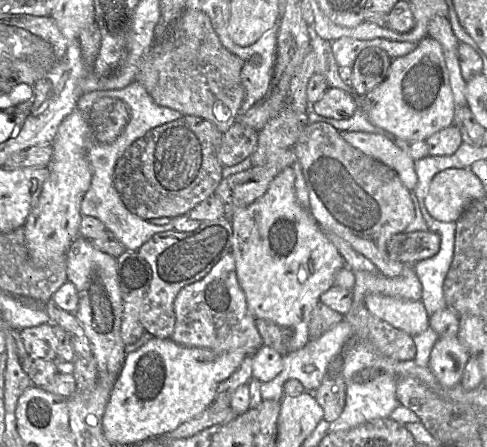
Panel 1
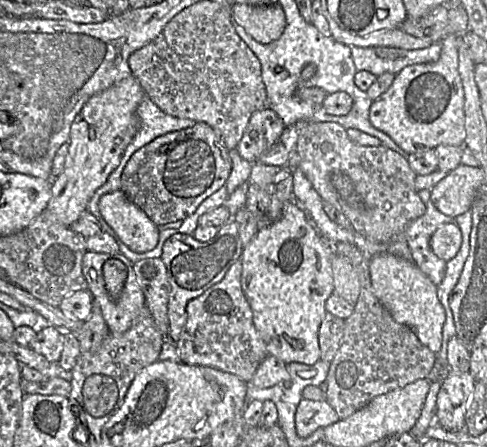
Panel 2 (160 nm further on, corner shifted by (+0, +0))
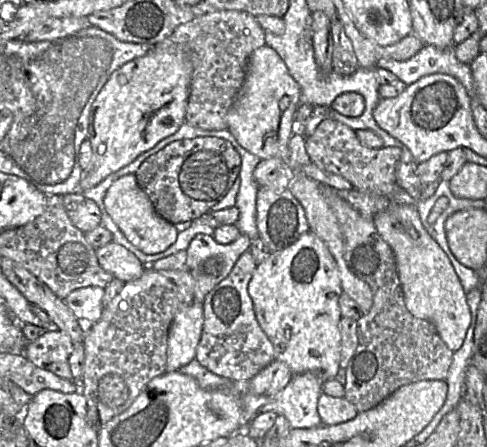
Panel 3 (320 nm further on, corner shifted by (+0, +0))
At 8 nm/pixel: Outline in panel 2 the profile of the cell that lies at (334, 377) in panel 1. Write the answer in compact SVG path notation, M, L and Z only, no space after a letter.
M340 242L333 246L336 253L351 262L360 280L360 294L353 313L345 319L345 330L340 347L330 363L326 380L319 385L325 392L326 402L342 420L364 407L376 396L400 389L418 379L427 379L434 368L437 355L423 345L410 328L397 323L376 297L370 278L370 259L354 244Z

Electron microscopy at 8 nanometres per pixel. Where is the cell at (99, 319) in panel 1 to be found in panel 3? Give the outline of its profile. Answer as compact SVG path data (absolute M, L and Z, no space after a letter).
M114 241L96 249L96 255L104 270L125 283L138 279L145 271L145 265L131 251Z

